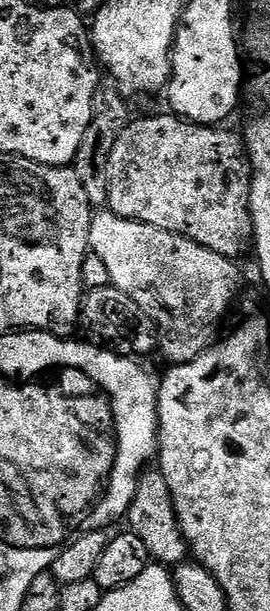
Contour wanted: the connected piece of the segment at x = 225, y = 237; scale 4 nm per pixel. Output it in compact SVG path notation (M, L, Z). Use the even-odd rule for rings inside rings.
M172 113L165 115L149 115L146 119L134 118L129 121L118 135L114 148L111 149L110 161L106 169L107 185L109 186L108 210L124 219L134 219L147 225L155 225L155 229L167 229L176 235L187 237L215 253L236 260L245 250L250 250L253 241L253 222L249 216L249 165L245 154L245 144L240 134L232 135L229 131L221 131L220 126L201 127L197 123L189 123L186 119L178 119Z

